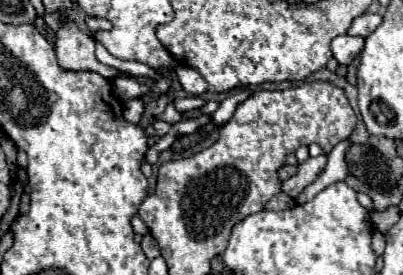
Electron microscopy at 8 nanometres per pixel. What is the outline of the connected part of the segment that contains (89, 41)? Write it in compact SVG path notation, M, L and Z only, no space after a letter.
M66 20L66 24L56 32L56 56L60 68L66 72L96 72L106 80L124 76L136 80L138 84L146 84L150 88L156 84L148 76L130 76L130 74L122 74L116 68L100 64L94 56L94 38L80 32L78 26L70 20Z

